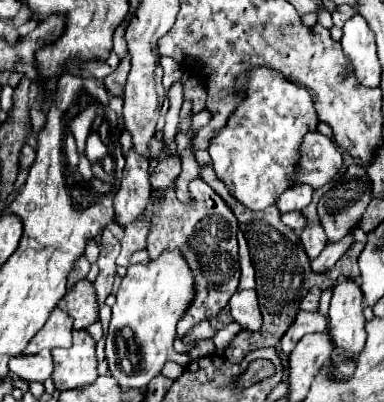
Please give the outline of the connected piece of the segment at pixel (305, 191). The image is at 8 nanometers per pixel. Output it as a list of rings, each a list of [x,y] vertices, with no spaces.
[[[294,185],[294,187],[290,187],[290,189],[286,189],[280,197],[278,197],[278,207],[280,207],[280,211],[282,213],[286,213],[286,211],[302,211],[308,203],[310,203],[310,199],[312,199],[312,193],[314,193],[314,189],[310,187],[310,185]]]

